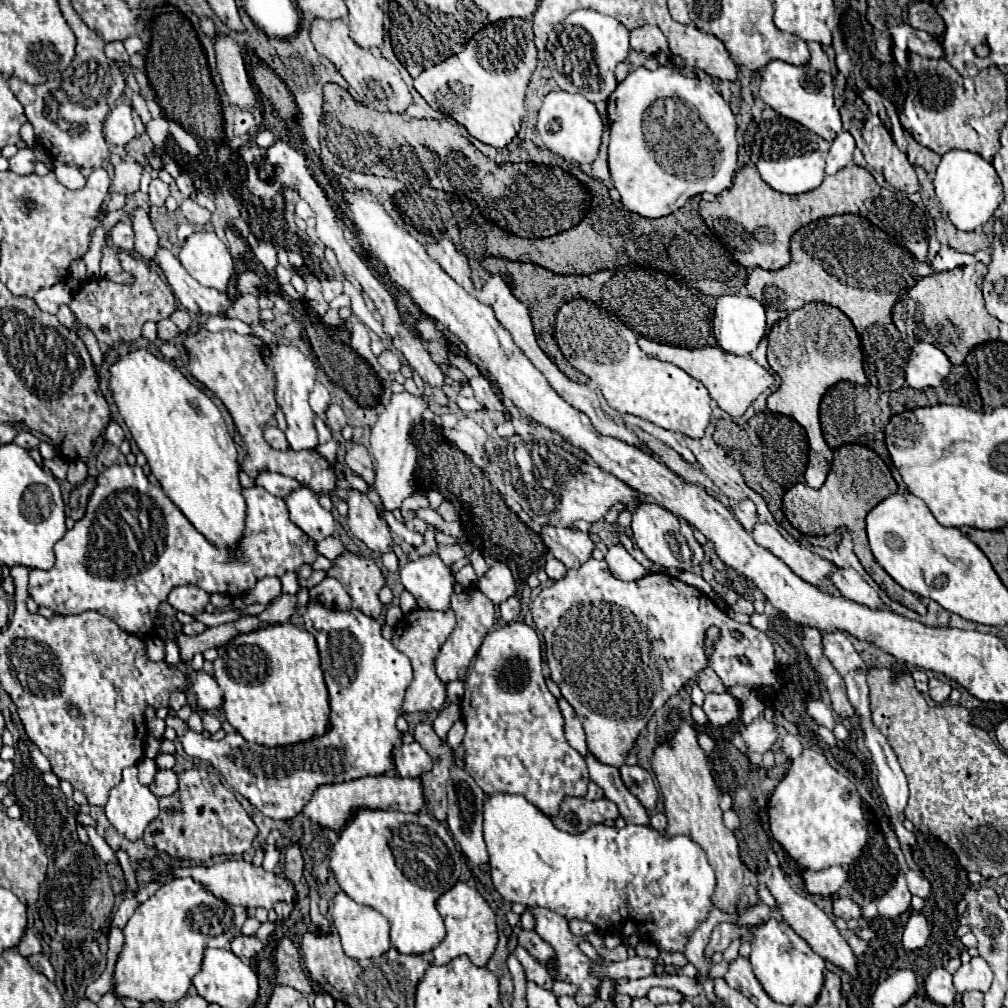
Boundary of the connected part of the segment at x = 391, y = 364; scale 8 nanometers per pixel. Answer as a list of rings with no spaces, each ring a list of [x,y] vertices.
[[[385,350],[385,352],[381,352],[381,354],[377,356],[377,360],[379,360],[379,364],[381,364],[387,372],[391,372],[391,374],[401,368],[401,360],[399,360],[399,354],[397,354],[397,352]]]

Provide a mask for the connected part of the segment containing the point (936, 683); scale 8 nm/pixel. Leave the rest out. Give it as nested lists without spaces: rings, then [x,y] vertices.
[[[929,678],[929,696],[935,702],[939,702],[939,704],[947,702],[949,700],[949,694],[951,694],[951,686],[947,682],[943,682],[939,678]]]

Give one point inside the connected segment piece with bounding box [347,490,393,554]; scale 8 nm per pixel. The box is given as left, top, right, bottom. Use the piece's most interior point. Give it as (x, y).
(364, 522)

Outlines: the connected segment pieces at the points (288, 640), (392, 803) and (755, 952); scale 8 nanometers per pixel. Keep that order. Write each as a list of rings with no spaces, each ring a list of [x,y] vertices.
[[[275,624],[275,626],[267,626],[263,630],[257,630],[257,632],[249,632],[249,634],[239,634],[237,638],[233,638],[227,646],[223,648],[217,648],[219,652],[219,658],[213,662],[215,666],[215,680],[219,684],[219,688],[223,690],[223,710],[225,710],[225,716],[229,720],[229,724],[247,740],[247,742],[255,742],[255,744],[261,744],[261,746],[269,746],[269,748],[277,748],[277,746],[293,746],[293,744],[299,744],[299,742],[305,742],[305,740],[311,740],[313,736],[323,736],[329,728],[329,692],[327,692],[327,686],[325,686],[325,680],[323,680],[323,670],[321,670],[321,662],[319,662],[319,650],[317,650],[317,644],[315,644],[315,638],[313,634],[309,634],[307,630],[303,628],[297,628],[293,624]]]
[[[383,774],[383,776],[365,776],[341,784],[323,784],[321,788],[317,788],[317,792],[313,792],[309,804],[303,808],[301,814],[321,826],[341,830],[349,822],[349,816],[357,812],[357,808],[419,812],[423,804],[425,804],[423,788],[417,778],[399,778],[395,774]]]
[[[769,918],[765,924],[753,928],[749,960],[757,980],[775,1002],[789,1006],[811,1006],[817,1000],[825,980],[825,960],[813,952],[811,946],[801,936],[797,936],[787,922]]]

